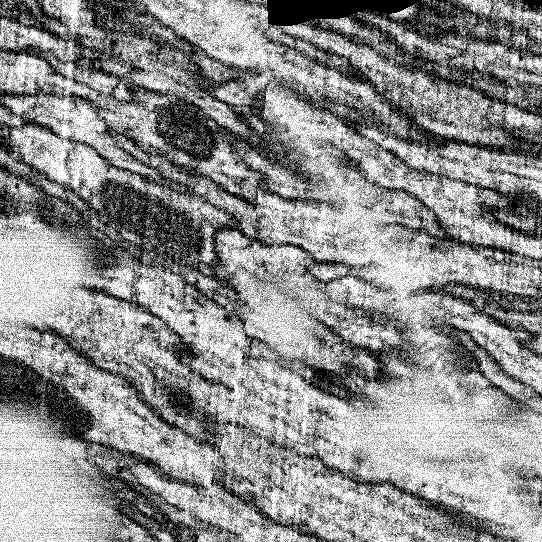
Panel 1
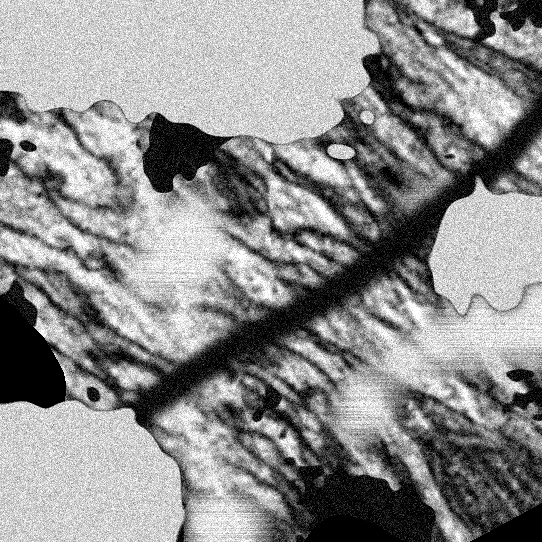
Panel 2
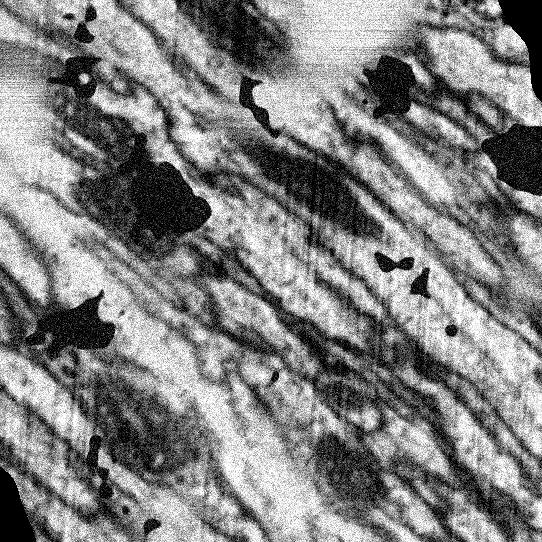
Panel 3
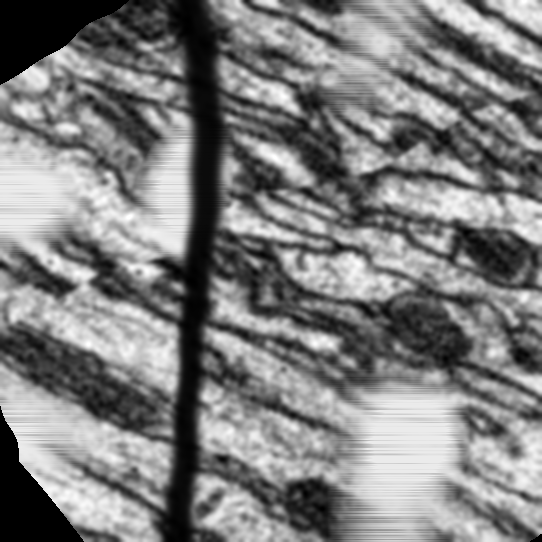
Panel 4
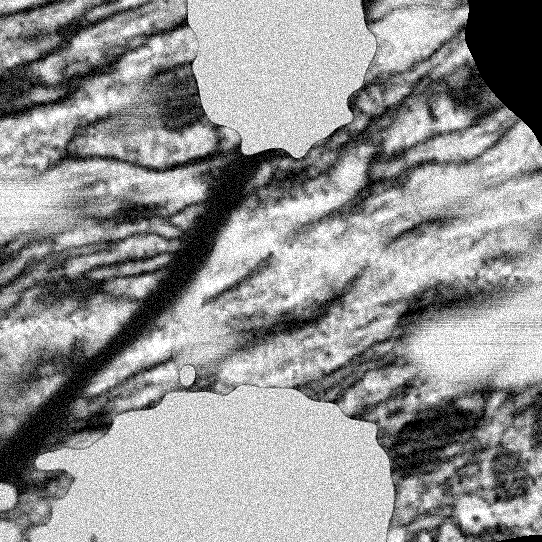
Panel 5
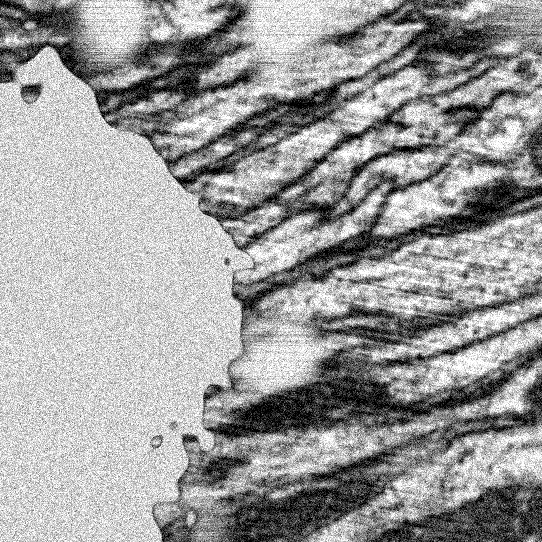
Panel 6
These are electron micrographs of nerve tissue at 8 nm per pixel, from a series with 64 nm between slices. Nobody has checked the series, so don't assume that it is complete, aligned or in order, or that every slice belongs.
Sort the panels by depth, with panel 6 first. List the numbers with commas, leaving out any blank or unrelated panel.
6, 2, 4, 5, 1, 3

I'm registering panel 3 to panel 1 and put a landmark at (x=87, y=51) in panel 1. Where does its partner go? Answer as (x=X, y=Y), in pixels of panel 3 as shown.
(x=5, y=257)

